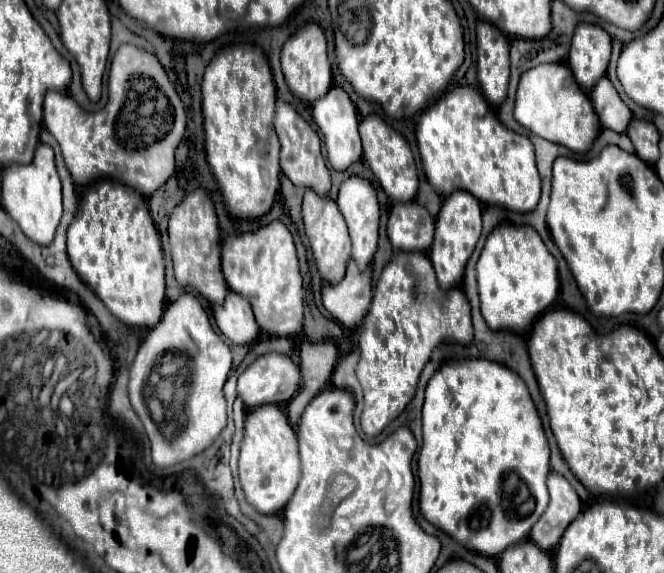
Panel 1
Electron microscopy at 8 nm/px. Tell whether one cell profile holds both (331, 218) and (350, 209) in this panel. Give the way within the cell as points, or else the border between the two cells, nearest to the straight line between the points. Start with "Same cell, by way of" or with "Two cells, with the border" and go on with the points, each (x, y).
Two cells, with the border (336, 200), (337, 206), (341, 211), (341, 216), (343, 216), (343, 218), (345, 219), (345, 224), (347, 225), (347, 230), (351, 241), (351, 259)

